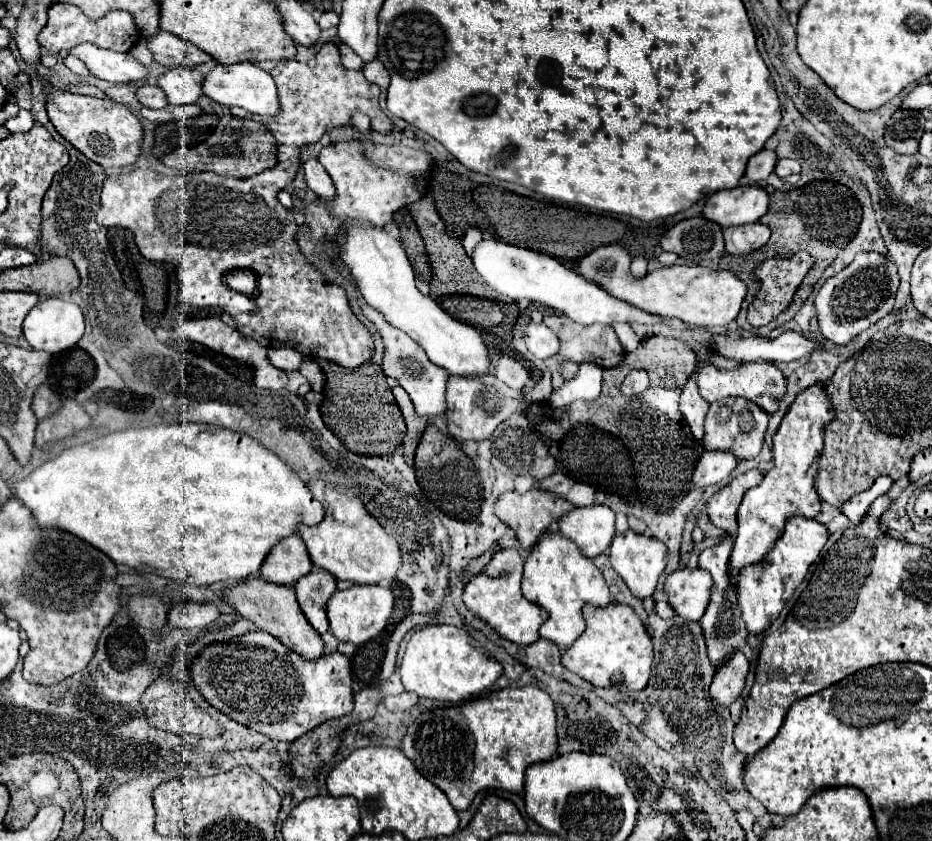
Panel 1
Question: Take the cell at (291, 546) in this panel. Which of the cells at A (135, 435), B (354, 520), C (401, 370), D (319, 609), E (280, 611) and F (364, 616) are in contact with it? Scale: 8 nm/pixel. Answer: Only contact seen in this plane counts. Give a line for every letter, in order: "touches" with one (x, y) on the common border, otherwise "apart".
A: touches (271, 549)
B: touches (307, 550)
C: apart
D: touches (303, 576)
E: touches (274, 582)
F: apart

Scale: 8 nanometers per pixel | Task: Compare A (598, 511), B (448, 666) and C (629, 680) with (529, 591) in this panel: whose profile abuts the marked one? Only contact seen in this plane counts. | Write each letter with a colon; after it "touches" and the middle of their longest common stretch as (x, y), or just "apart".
A: touches (575, 544)
B: apart
C: touches (584, 620)

